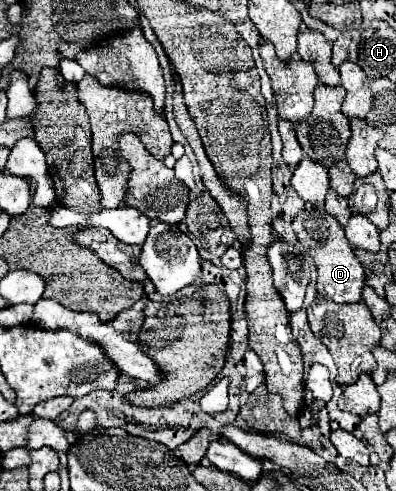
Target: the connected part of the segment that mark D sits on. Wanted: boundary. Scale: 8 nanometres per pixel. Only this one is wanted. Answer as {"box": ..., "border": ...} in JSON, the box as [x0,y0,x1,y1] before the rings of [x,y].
{"box":[293,215,365,303],"border":[[[323,215],[317,219],[295,219],[293,221],[293,229],[297,233],[297,239],[301,241],[301,245],[309,251],[309,255],[313,257],[319,277],[317,277],[317,291],[337,303],[357,303],[361,301],[361,289],[365,283],[365,273],[363,267],[359,263],[359,259],[355,257],[343,227],[337,223],[337,219],[333,219],[333,215]]]}

